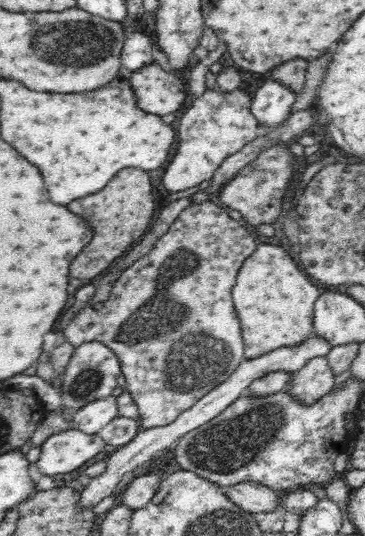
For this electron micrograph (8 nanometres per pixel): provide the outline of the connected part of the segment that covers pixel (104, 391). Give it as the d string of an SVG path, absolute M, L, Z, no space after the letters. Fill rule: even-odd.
M85 342L77 346L60 380L62 406L78 410L89 402L109 397L119 386L120 374L121 366L116 353L108 349L104 343Z

